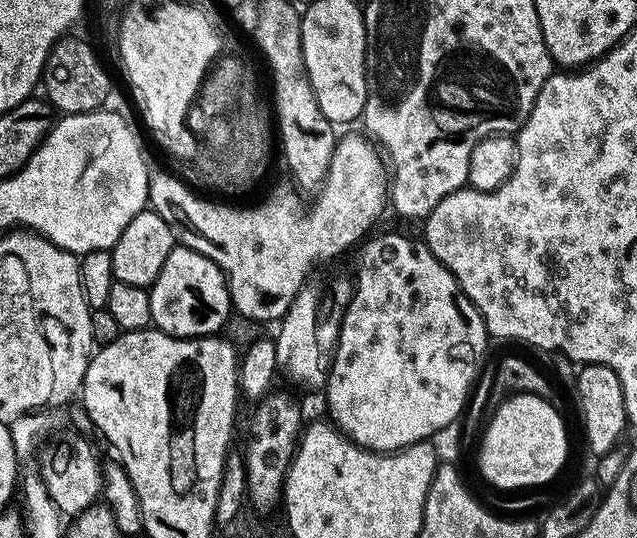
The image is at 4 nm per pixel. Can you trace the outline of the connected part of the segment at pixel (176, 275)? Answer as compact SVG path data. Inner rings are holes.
M179 244L168 254L168 259L164 262L156 282L151 285L149 293L153 325L178 339L217 335L232 314L225 273L211 259Z

